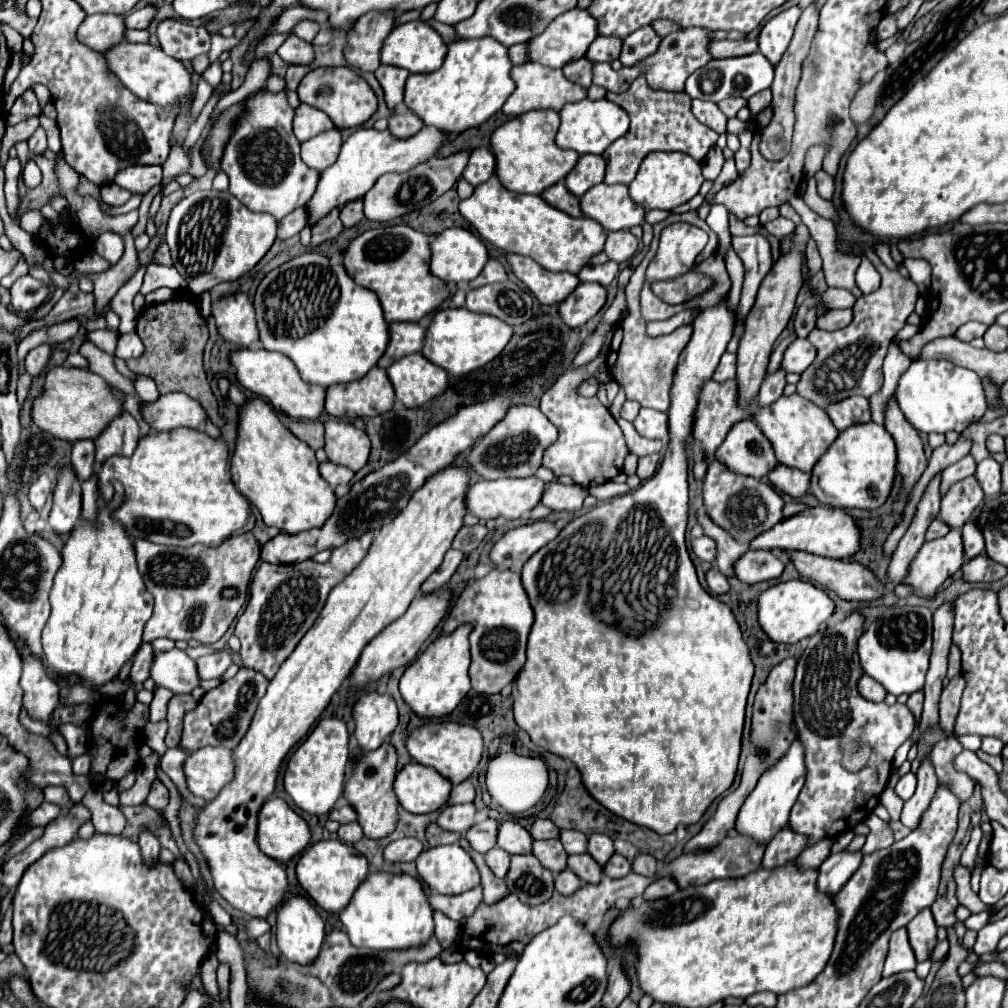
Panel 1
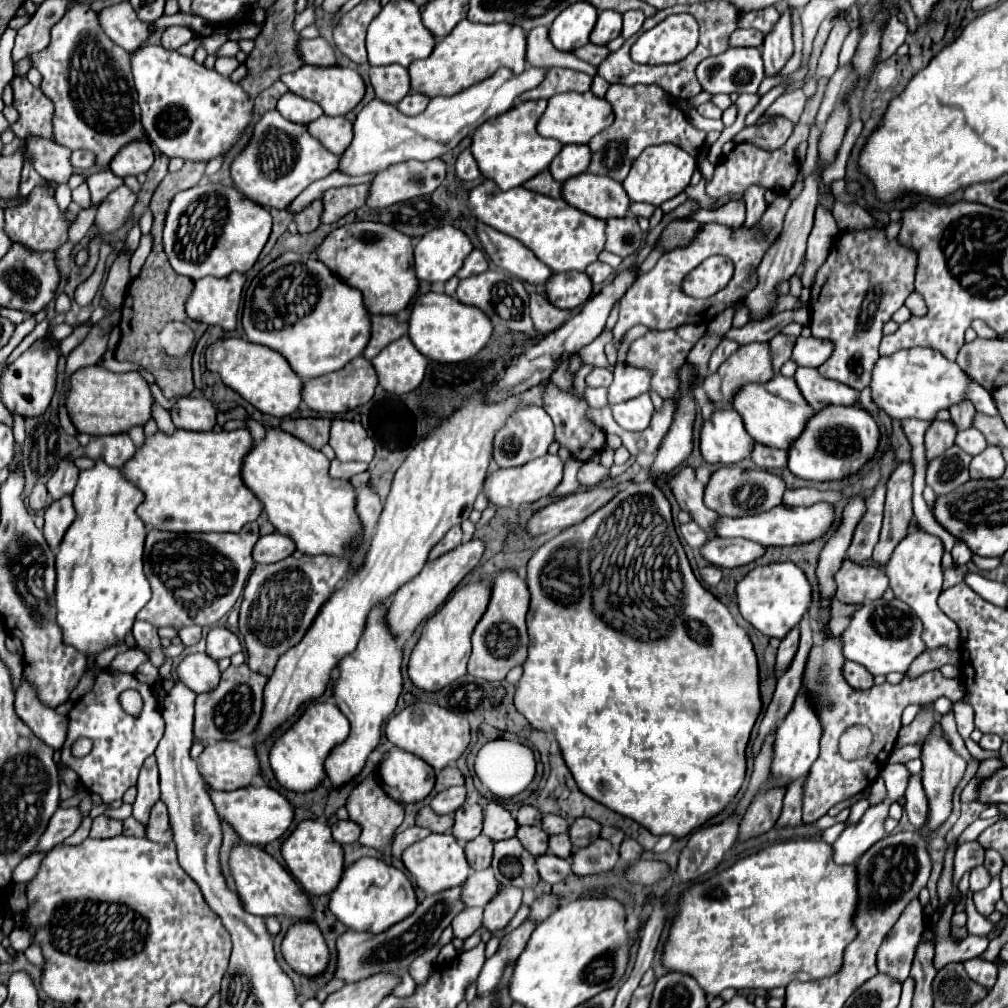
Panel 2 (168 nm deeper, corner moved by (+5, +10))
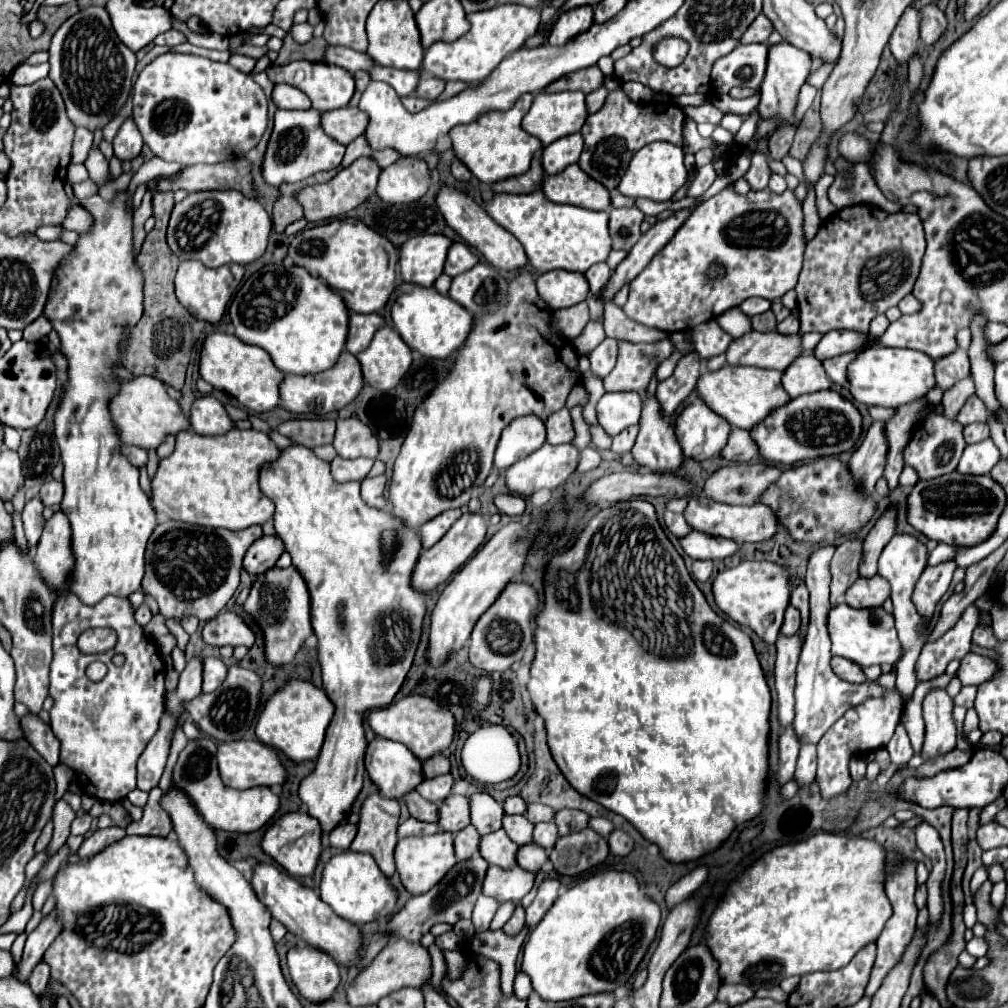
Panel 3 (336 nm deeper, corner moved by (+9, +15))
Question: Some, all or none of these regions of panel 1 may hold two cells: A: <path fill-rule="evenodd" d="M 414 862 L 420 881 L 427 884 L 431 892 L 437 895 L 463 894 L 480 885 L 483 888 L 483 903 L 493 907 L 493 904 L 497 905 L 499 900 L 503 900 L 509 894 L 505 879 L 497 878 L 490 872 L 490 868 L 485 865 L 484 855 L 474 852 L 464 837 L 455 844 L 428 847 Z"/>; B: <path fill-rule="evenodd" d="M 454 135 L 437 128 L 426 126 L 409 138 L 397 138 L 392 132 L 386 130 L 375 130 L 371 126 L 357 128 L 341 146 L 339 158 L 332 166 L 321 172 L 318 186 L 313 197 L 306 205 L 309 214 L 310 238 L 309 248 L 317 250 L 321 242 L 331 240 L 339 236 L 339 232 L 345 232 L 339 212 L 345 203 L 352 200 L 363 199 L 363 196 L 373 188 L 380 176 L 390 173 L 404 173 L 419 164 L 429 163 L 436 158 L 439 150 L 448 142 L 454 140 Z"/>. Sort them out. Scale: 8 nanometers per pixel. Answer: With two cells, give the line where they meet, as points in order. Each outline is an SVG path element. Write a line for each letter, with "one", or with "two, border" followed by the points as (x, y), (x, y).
A: two, border (457, 843), (472, 858), (479, 872), (480, 884)
B: two, border (339, 209), (334, 207), (310, 225)

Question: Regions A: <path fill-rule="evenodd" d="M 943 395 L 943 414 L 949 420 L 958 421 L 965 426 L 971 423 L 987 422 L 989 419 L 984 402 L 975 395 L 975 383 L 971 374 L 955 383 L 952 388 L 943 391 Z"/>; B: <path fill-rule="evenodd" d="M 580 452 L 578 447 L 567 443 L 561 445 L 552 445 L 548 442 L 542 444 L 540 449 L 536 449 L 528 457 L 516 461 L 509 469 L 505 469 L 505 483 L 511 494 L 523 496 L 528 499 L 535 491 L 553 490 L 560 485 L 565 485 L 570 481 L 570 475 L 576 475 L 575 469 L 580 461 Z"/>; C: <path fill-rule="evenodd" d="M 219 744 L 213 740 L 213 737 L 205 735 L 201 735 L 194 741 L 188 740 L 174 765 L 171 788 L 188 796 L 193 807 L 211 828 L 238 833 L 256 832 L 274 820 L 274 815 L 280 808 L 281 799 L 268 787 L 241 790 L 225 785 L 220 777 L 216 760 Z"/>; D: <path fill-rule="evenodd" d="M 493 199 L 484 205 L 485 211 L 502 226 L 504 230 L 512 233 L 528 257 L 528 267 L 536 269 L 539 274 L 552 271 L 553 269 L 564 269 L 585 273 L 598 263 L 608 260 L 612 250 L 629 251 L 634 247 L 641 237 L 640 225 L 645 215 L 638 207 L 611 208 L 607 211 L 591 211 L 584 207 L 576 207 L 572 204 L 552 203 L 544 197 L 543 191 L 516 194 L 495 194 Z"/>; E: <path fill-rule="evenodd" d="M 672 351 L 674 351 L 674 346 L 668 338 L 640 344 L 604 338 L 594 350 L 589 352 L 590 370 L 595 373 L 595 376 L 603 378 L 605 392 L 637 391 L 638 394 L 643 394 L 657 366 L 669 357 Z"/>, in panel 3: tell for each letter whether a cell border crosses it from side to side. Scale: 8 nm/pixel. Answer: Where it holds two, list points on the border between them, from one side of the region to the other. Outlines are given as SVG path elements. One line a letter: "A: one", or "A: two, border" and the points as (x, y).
A: two, border (974, 394), (958, 409), (955, 420)
B: one
C: one
D: two, border (609, 212), (608, 231), (613, 249)
E: two, border (618, 342), (616, 362), (607, 375), (602, 377)

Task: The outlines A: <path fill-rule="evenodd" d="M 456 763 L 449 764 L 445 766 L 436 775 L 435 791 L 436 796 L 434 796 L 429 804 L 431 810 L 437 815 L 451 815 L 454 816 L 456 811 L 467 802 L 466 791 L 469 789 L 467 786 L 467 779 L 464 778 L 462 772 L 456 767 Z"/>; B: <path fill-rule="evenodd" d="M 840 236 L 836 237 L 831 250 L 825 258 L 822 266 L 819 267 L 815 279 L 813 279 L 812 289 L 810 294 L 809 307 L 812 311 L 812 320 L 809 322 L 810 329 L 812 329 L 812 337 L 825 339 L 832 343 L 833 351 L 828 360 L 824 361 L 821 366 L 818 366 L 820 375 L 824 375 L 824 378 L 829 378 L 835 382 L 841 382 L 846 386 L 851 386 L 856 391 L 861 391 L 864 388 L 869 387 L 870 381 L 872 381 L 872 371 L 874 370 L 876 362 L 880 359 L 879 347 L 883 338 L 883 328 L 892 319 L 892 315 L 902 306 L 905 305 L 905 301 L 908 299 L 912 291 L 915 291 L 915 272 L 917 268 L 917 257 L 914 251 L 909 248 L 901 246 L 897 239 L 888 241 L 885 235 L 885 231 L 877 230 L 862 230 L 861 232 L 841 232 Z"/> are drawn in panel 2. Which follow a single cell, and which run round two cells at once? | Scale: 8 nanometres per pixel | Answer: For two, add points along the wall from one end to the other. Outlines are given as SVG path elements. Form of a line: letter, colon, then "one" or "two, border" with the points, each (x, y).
A: two, border (466, 786), (454, 785), (437, 793)
B: one

